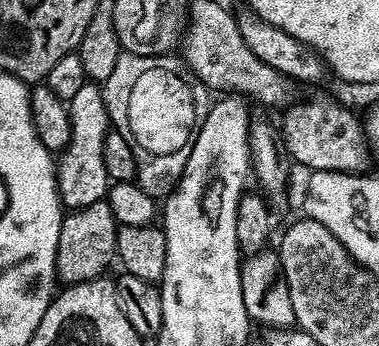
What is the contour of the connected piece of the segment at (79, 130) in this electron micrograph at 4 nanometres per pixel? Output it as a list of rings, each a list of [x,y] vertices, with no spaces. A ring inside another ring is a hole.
[[[86,83],[68,101],[71,119],[71,139],[69,146],[56,158],[57,190],[61,196],[62,206],[66,210],[91,207],[91,203],[106,200],[110,187],[105,162],[105,140],[111,132],[105,100],[101,94],[101,85]]]

